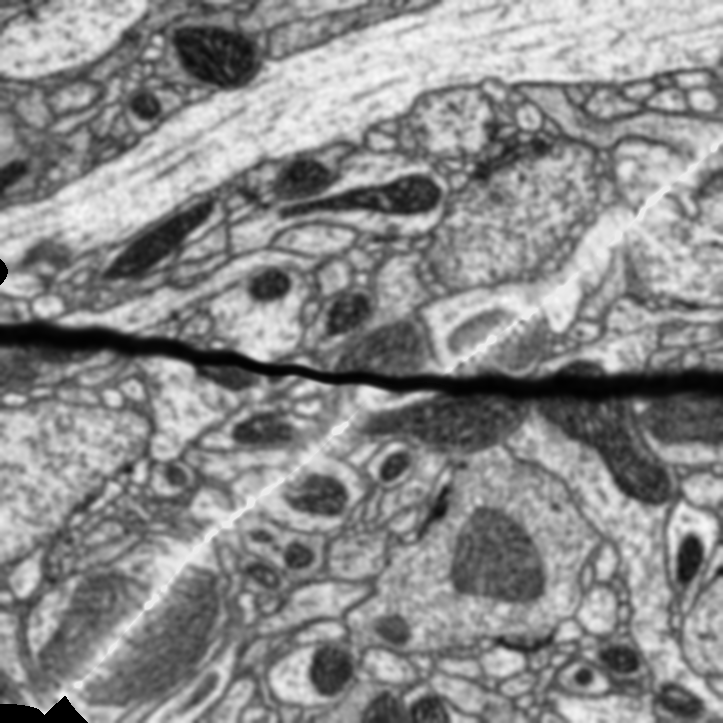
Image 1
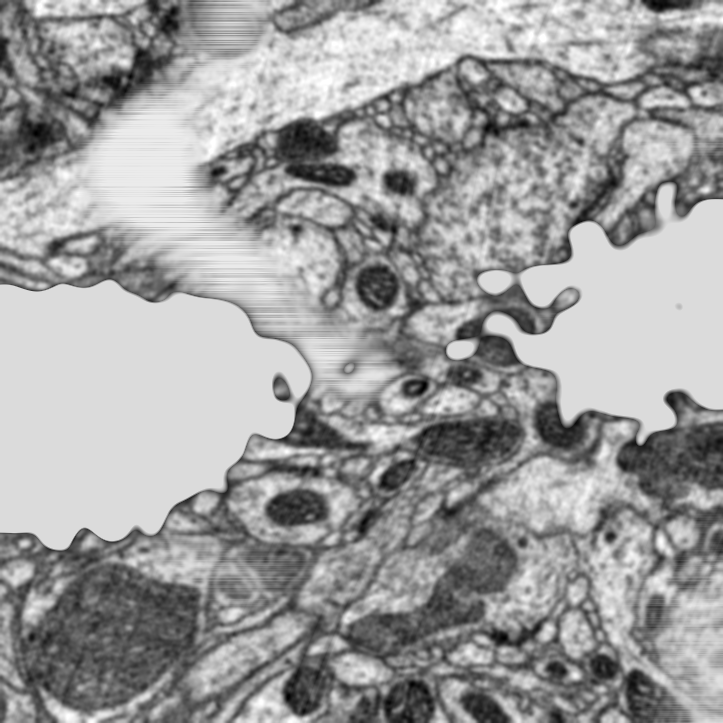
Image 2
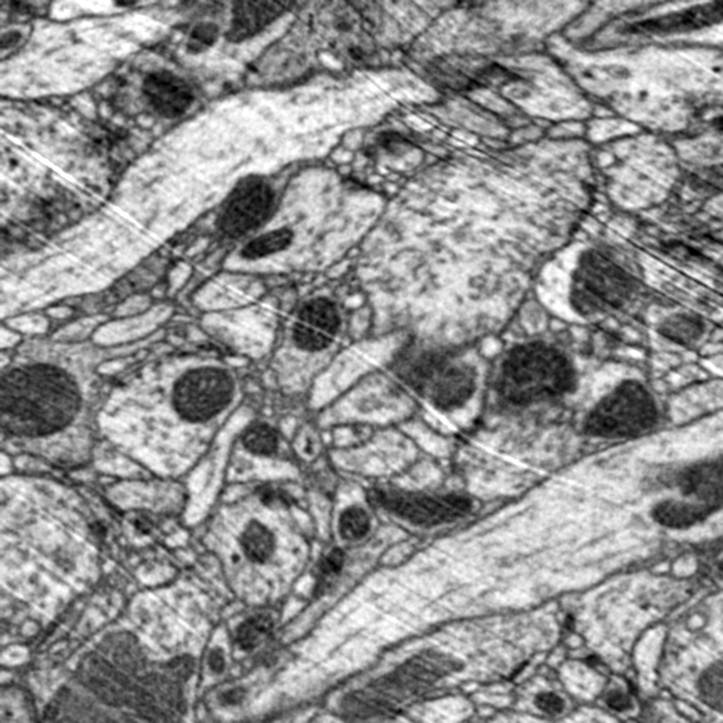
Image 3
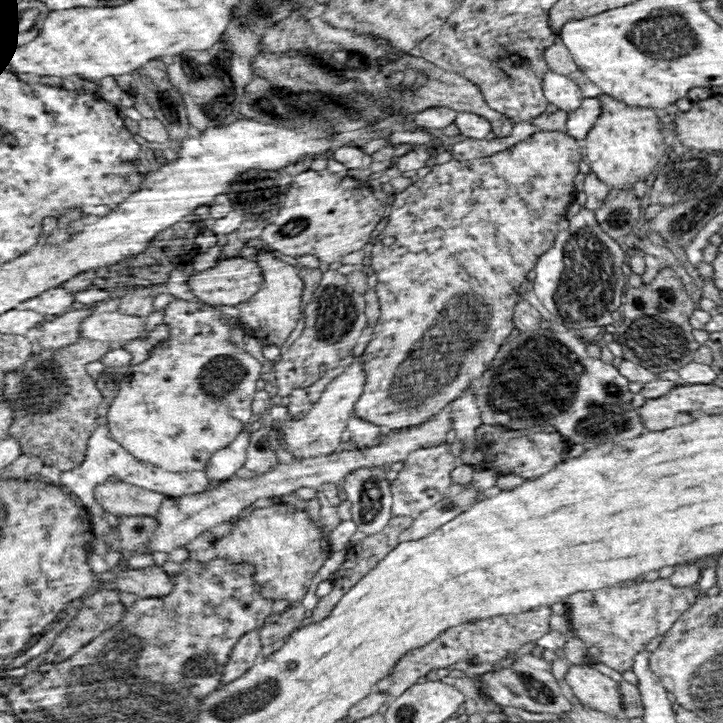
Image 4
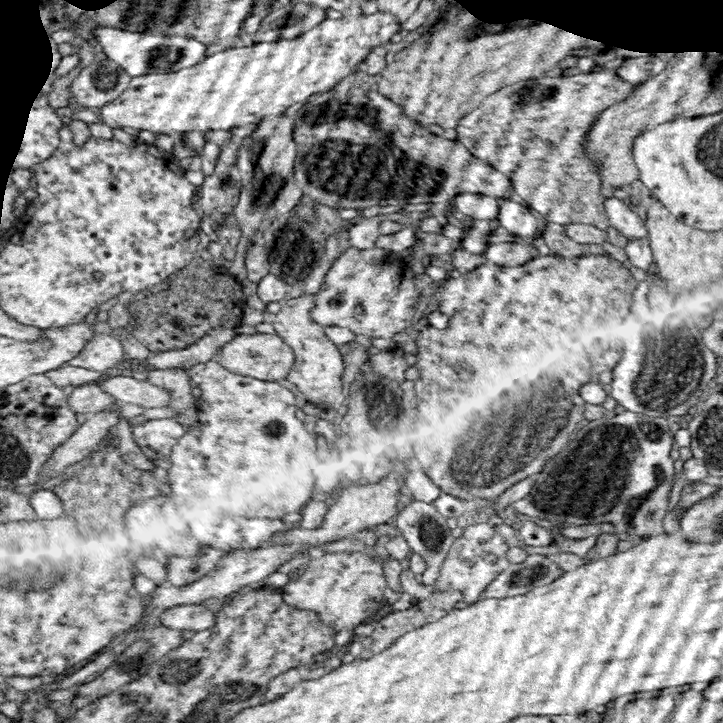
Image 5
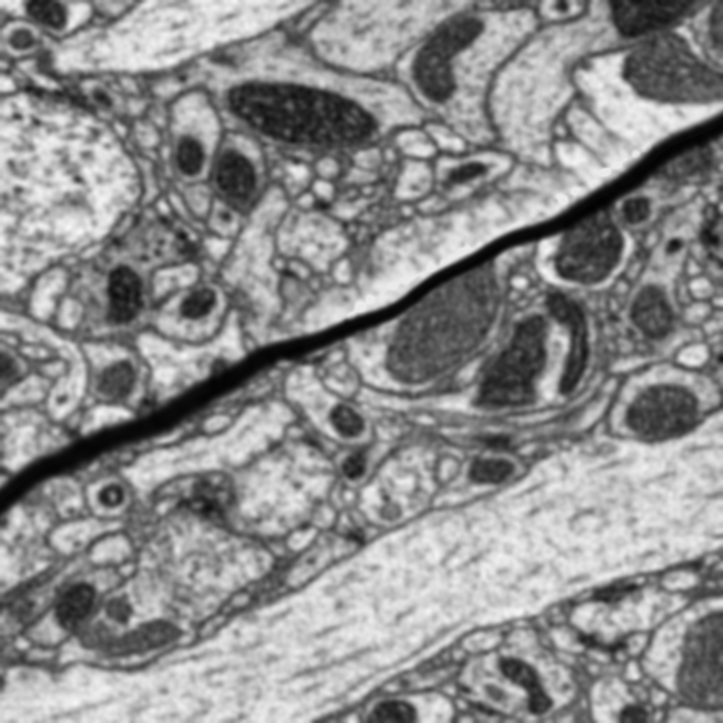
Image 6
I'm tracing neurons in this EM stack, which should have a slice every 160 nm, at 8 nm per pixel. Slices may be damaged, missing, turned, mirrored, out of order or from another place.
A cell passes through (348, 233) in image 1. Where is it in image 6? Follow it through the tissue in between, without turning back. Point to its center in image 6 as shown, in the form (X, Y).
(194, 315)

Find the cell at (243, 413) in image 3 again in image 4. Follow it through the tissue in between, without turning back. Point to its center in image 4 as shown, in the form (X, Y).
(224, 465)

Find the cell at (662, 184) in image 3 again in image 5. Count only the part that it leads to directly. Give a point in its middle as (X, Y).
(680, 256)

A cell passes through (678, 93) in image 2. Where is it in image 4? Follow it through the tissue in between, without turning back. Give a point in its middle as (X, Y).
(577, 123)

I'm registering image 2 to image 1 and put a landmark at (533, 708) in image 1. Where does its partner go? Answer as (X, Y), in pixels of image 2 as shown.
(516, 700)

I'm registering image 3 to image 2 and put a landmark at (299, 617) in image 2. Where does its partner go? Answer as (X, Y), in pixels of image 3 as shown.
(275, 700)

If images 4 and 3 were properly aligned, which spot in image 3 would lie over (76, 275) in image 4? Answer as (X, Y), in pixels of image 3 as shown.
(65, 295)

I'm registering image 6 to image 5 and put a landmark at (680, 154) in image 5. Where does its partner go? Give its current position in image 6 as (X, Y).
(609, 76)

